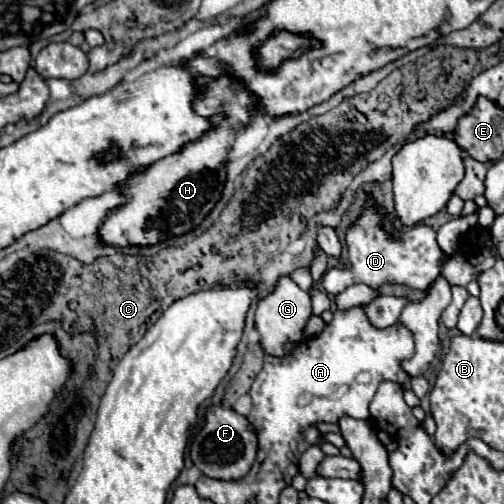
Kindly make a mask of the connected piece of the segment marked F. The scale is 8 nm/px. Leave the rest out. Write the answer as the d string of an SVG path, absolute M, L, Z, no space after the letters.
M208 406L204 416L204 426L192 438L190 458L204 476L214 480L234 482L248 474L248 470L252 468L256 460L256 450L258 450L256 430L250 426L250 422L242 414L234 412L232 408Z

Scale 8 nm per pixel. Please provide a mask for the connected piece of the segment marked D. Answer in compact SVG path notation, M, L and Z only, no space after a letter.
M370 194L370 200L366 202L362 214L346 230L346 246L348 246L346 266L330 268L322 276L322 286L328 294L338 294L352 284L366 284L374 290L382 288L384 284L402 284L412 290L426 292L430 284L440 276L444 264L448 262L448 256L440 250L436 242L436 230L426 224L418 224L410 226L400 234L390 234L386 220L388 216L378 210Z

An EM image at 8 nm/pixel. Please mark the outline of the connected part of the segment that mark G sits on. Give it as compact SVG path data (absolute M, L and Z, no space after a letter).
M280 276L272 292L258 300L256 308L256 330L260 332L260 344L266 354L286 356L302 340L302 328L312 316L312 302L308 292L304 292L290 276Z

